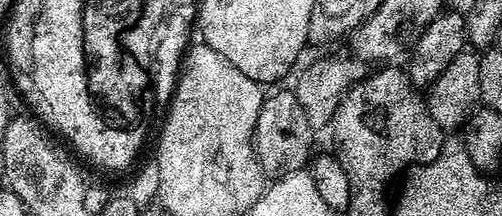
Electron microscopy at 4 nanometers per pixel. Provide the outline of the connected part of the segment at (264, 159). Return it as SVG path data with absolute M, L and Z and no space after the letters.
M292 90L266 94L261 100L259 115L253 130L253 148L261 166L261 172L270 180L282 179L287 173L302 170L314 154L315 129L307 121L307 113L299 105Z

